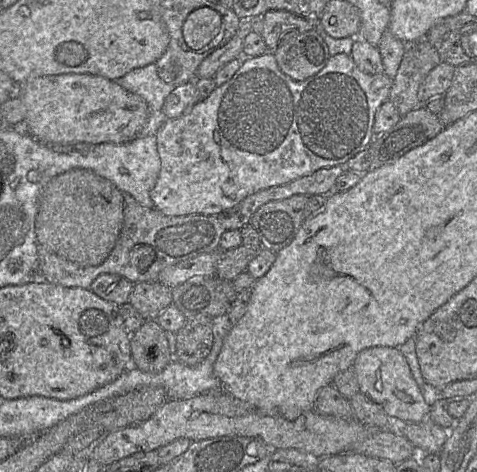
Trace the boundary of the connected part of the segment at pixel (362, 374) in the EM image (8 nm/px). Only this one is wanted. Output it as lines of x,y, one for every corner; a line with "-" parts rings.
376,346
360,351
353,363
359,390
380,405
386,414
407,423
422,423
431,409
431,395
417,384
405,356
397,347

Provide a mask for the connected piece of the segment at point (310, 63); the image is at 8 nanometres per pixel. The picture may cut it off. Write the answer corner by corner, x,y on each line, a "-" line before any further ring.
315,28
284,34
273,53
280,70
294,81
316,75
330,58
328,46

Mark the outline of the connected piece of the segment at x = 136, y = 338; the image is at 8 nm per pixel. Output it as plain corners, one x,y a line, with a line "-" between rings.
145,320
130,336
131,366
146,373
161,372
173,359
165,331
157,320

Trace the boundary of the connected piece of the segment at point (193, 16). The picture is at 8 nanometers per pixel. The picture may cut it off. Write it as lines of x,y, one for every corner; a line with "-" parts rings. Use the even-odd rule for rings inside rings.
200,7
187,16
182,32
186,44
194,51
200,51
207,46
219,33
222,16
219,12

